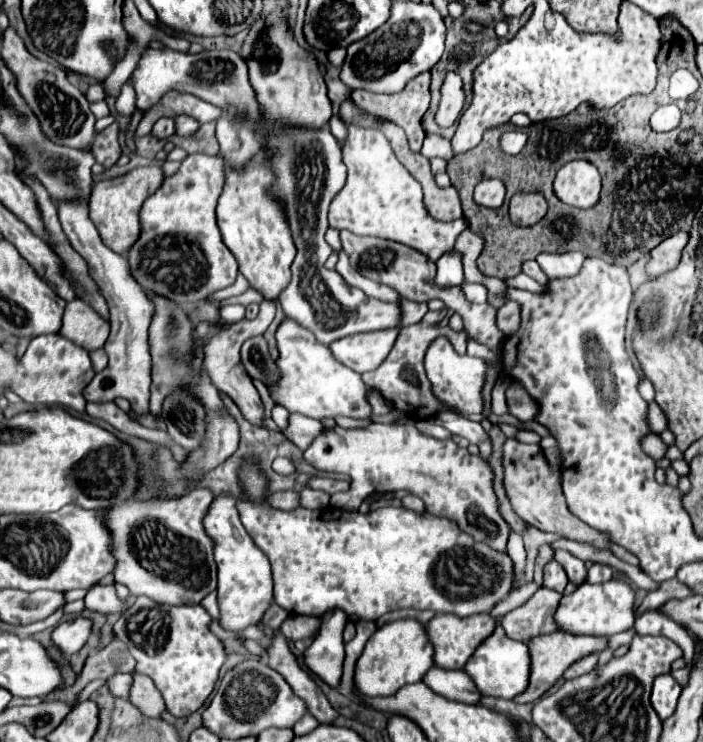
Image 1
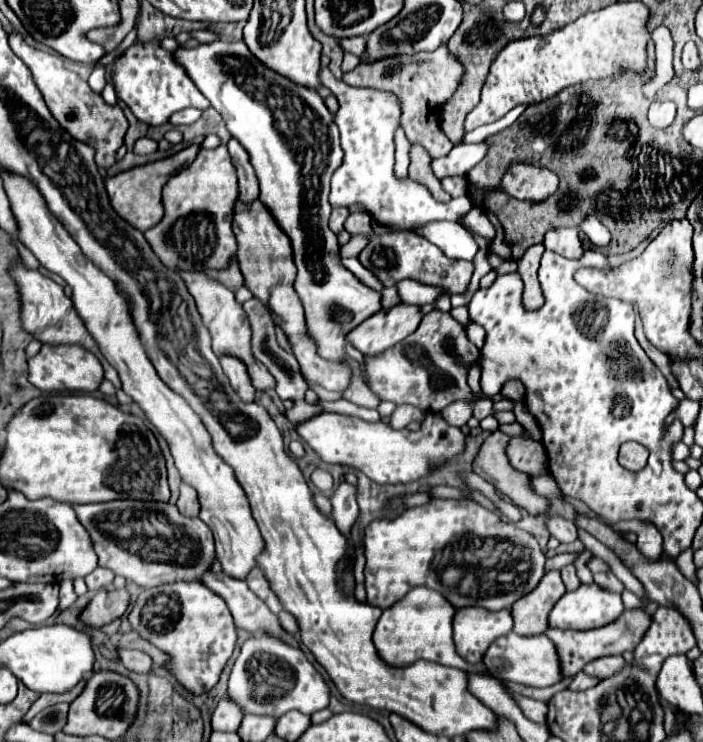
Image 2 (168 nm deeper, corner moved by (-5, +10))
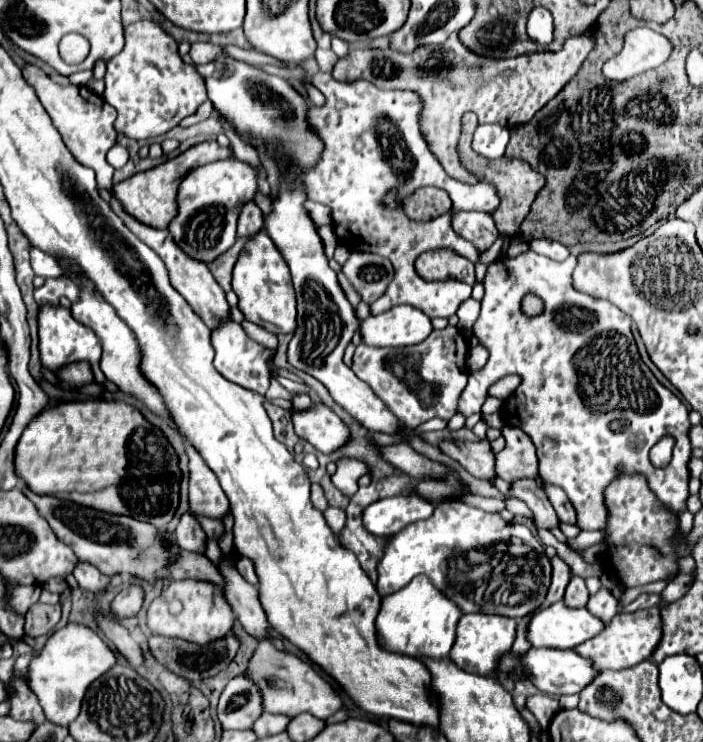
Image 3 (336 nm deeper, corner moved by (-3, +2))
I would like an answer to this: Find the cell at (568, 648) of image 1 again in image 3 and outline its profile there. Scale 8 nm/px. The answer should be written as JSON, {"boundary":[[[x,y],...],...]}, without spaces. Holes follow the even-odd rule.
{"boundary":[[[648,608],[638,612],[618,612],[592,640],[586,640],[584,644],[576,646],[574,650],[580,652],[580,656],[592,660],[592,666],[598,670],[622,670],[640,664],[652,654],[652,648],[660,642],[660,610]]]}

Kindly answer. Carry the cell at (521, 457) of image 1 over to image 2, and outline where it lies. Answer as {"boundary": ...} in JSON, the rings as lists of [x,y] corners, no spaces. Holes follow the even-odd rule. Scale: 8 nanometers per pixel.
{"boundary":[[[500,430],[492,432],[492,434],[484,440],[484,444],[482,444],[478,456],[474,458],[472,470],[474,470],[478,476],[482,476],[486,482],[494,484],[496,490],[500,490],[502,494],[510,496],[518,506],[526,508],[530,514],[544,514],[544,512],[548,510],[548,502],[546,502],[544,496],[538,496],[538,494],[530,488],[530,476],[528,476],[528,474],[524,474],[524,472],[520,472],[520,470],[516,470],[516,468],[510,466],[510,460],[508,460],[508,454],[506,454],[506,444],[508,444],[508,442],[510,442],[510,436],[502,434]]]}

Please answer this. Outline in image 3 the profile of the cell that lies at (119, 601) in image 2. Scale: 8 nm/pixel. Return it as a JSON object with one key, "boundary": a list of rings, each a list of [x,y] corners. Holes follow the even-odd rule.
{"boundary":[[[128,586],[120,594],[114,596],[114,600],[110,604],[110,610],[118,618],[130,618],[130,616],[134,616],[140,610],[142,596],[144,594],[142,594],[142,588],[140,586]]]}

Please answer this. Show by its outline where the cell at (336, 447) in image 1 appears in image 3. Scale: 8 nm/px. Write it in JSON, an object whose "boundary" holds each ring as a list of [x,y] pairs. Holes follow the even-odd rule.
{"boundary":[[[322,404],[296,412],[292,422],[296,436],[310,442],[322,454],[332,454],[350,440],[350,428]]]}

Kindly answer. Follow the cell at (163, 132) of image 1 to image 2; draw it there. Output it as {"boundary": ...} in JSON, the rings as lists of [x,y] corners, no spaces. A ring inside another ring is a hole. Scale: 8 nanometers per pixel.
{"boundary":[[[186,108],[186,110],[180,110],[180,112],[172,114],[170,122],[176,124],[176,126],[178,124],[192,124],[192,122],[196,122],[200,118],[200,114],[202,114],[202,110],[198,110],[198,108]]]}

